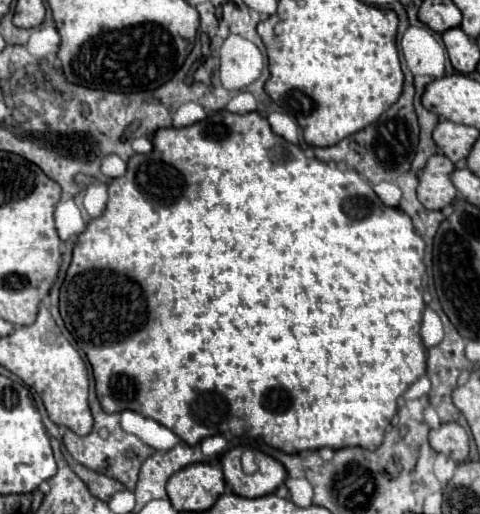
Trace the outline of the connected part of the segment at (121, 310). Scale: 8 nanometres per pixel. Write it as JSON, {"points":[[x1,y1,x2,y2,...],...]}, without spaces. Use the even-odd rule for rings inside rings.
{"points":[[216,111,214,115,208,115,204,121,198,121,190,127,166,127,166,129,158,129,154,133,154,149,148,155,132,155,128,161,128,171,122,177,116,177,108,183,108,207,106,213,100,215,98,219,92,219,86,227,84,233,80,233,76,247,74,247,74,257,70,263,70,269,66,273,64,285,60,289,60,315,66,323,66,329,72,333,72,337,76,339,78,347,86,353,92,371,94,371,94,381,96,381,96,395,98,401,102,403,102,409,106,413,118,413,124,409,136,411,144,417,156,419,158,423,162,423,164,427,168,427,170,431,174,431,184,443,196,445,200,443,204,437,210,435,228,435,230,433,230,419,242,419,248,425,248,435,254,439,262,439,266,445,276,447,284,453,300,453,300,451,308,451,308,449,322,449,322,447,330,447,330,449,342,449,342,447,364,447,364,449,376,449,386,433,386,427,390,425,392,417,398,411,398,397,416,381,426,373,426,347,422,343,420,337,420,325,422,325,422,313,426,309,424,299,422,299,422,277,424,277,424,239,416,233,412,219,398,207,388,207,384,205,378,195,374,193,374,189,368,185,366,179,362,179,354,169,348,167,336,167,336,165,328,165,322,163,318,159,308,159,304,155,304,151,292,143,288,143,286,139,282,139,280,135,276,135,270,129,270,123,264,115,252,111,252,113,230,113,230,111]]}

